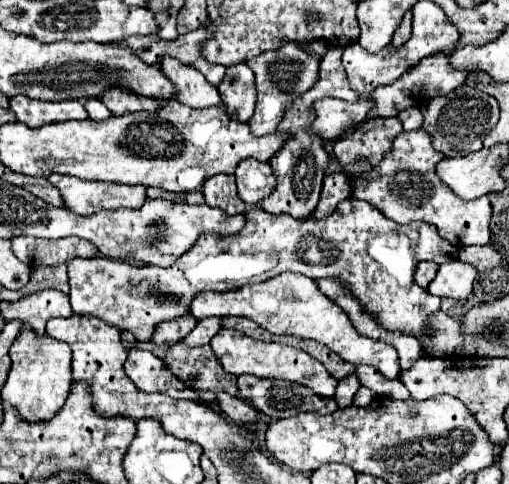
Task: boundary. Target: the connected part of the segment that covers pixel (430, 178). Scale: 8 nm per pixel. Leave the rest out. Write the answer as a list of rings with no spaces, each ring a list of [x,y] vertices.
[[[403,131],[393,141],[391,151],[375,167],[375,175],[363,175],[363,179],[351,181],[353,197],[369,201],[395,223],[425,221],[429,225],[435,225],[439,235],[455,247],[487,245],[491,219],[489,199],[479,197],[475,201],[465,201],[455,197],[455,193],[435,173],[435,165],[441,159],[443,155],[433,151],[431,137],[427,131]]]

